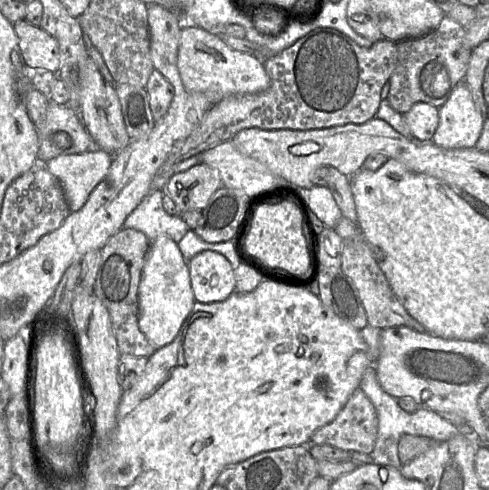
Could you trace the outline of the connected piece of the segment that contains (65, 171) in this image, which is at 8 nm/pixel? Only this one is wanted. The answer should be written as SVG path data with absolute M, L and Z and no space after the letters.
M96 149L81 154L60 155L47 161L50 173L57 178L63 188L70 212L76 212L85 205L91 192L108 173L113 155L102 149Z

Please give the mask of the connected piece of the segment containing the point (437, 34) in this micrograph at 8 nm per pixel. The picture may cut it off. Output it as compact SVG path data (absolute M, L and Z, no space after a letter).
M446 15L439 26L428 34L397 42L397 61L389 80L390 88L387 96L391 107L400 114L408 112L417 102L440 108L449 99L458 82L464 80L472 50L467 47L465 28Z

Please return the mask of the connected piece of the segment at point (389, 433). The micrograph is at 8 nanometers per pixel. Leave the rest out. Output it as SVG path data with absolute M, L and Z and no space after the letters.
M373 364L365 370L359 388L374 405L378 418L377 438L374 449L370 453L374 464L392 466L395 468L400 468L402 466L398 457L398 442L403 434L425 436L437 441L447 441L454 436L461 434L456 426L444 419L437 412L424 408L418 408L412 413L404 411L398 405L396 398L387 394L380 386Z

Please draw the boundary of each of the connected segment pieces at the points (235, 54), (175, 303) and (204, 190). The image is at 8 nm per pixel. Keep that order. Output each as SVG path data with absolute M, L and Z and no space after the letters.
M191 22L183 23L177 67L185 89L204 94L212 106L227 96L259 93L270 86L270 78L262 59L233 50L219 36Z
M168 237L157 238L152 242L146 257L138 290L138 326L155 350L170 344L176 338L195 302L188 262L184 260L177 243Z
M199 163L190 169L174 174L165 186L174 202L177 215L190 210L202 211L212 195L222 187L222 180L216 169Z

